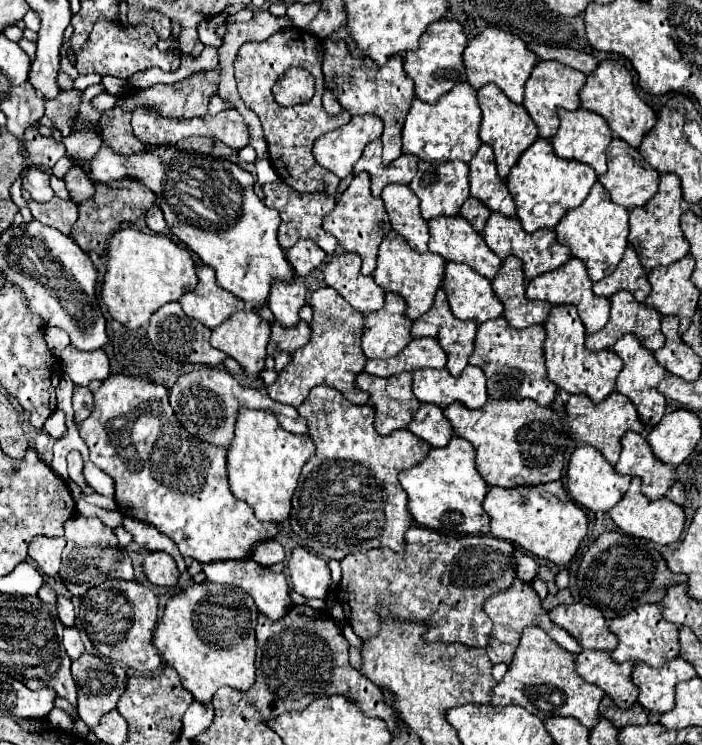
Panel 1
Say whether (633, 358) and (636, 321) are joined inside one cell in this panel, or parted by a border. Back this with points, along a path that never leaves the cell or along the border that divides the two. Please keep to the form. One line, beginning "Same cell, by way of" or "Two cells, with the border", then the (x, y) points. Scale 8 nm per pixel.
Two cells, with the border (613, 350), (618, 339), (627, 334), (634, 334), (640, 340), (641, 346), (645, 347), (645, 350), (653, 352)

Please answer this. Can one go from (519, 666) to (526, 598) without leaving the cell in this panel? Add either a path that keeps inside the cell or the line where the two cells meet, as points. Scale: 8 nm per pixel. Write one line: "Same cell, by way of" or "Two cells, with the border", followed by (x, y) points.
Two cells, with the border (508, 664), (510, 664), (516, 652), (521, 632), (529, 626), (540, 627), (553, 642), (558, 643), (568, 653), (576, 655)

